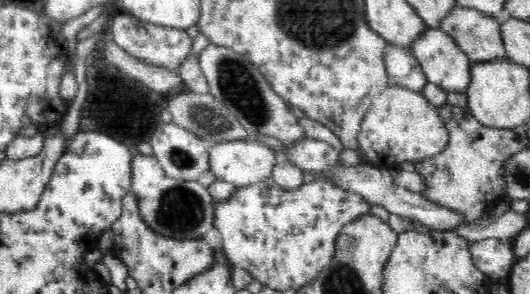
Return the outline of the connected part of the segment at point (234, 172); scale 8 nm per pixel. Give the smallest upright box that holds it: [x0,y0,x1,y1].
[208,140,280,188]

